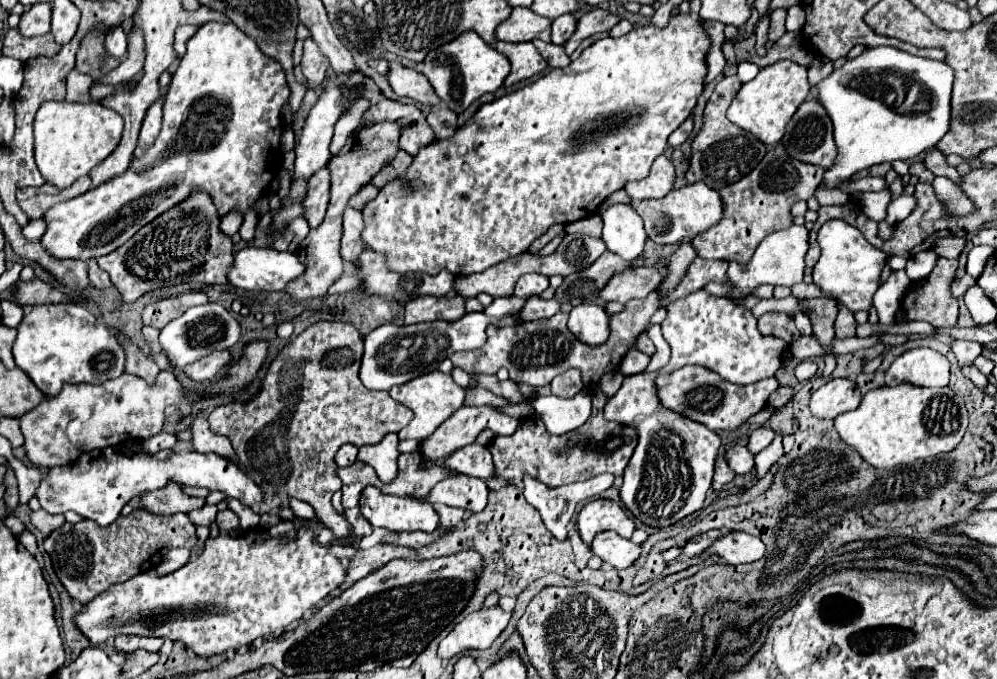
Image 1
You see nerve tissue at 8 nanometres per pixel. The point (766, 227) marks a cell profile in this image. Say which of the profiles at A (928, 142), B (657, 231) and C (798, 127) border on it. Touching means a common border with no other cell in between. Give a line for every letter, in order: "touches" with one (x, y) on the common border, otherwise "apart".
A: touches (821, 178)
B: touches (717, 221)
C: touches (799, 159)

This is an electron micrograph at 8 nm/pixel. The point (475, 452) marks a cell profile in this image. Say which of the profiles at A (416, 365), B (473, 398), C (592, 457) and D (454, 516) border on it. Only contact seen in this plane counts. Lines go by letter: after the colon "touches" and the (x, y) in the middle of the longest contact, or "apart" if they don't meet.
A: apart
B: apart
C: touches (492, 459)
D: apart

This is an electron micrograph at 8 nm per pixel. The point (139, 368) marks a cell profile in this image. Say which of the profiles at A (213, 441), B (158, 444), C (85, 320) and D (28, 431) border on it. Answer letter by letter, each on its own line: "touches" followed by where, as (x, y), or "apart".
A: apart
B: apart
C: touches (124, 353)
D: touches (144, 379)

